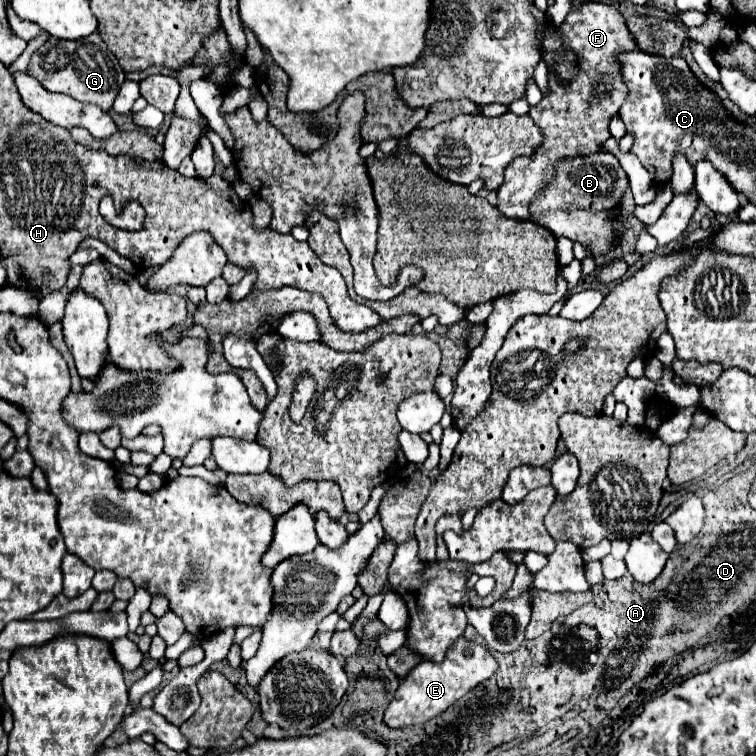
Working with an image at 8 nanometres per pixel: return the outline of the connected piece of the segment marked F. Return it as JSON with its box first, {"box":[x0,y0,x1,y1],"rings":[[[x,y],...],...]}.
{"box":[498,2,636,218],"rings":[[[584,2],[566,16],[564,24],[558,30],[562,32],[564,48],[576,52],[580,60],[580,72],[568,86],[560,84],[556,78],[550,80],[550,96],[542,98],[538,106],[530,108],[534,124],[544,130],[544,146],[540,146],[532,156],[516,158],[506,168],[504,184],[498,190],[498,210],[506,218],[530,218],[528,204],[552,180],[554,162],[564,156],[584,156],[600,152],[602,142],[610,138],[610,118],[618,114],[628,94],[628,88],[624,86],[620,76],[620,66],[616,64],[616,56],[636,50],[636,44],[626,28],[622,14],[614,6],[602,2]]]}

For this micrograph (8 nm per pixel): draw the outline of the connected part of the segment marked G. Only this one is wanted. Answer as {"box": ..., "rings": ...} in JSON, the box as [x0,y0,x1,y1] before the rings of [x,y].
{"box":[28,32,126,110],"rings":[[[98,32],[80,40],[48,38],[48,44],[44,44],[40,52],[32,54],[28,74],[36,76],[36,80],[40,80],[46,90],[68,94],[80,102],[92,102],[102,110],[112,108],[118,88],[126,80],[126,74],[120,68],[116,56],[112,56]]]}

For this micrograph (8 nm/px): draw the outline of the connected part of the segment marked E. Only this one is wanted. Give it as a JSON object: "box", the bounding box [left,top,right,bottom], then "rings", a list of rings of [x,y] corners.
{"box":[384,638,496,728],"rings":[[[460,638],[446,660],[440,664],[432,664],[428,660],[422,660],[398,686],[394,700],[386,708],[384,714],[384,724],[388,728],[404,728],[404,726],[414,726],[414,724],[424,724],[440,712],[446,712],[452,704],[456,704],[462,696],[466,696],[472,688],[480,686],[484,680],[488,680],[492,674],[496,674],[496,658],[478,644],[468,642],[466,638]]]}

